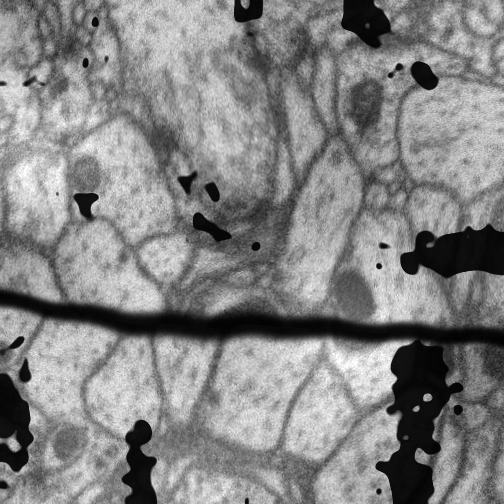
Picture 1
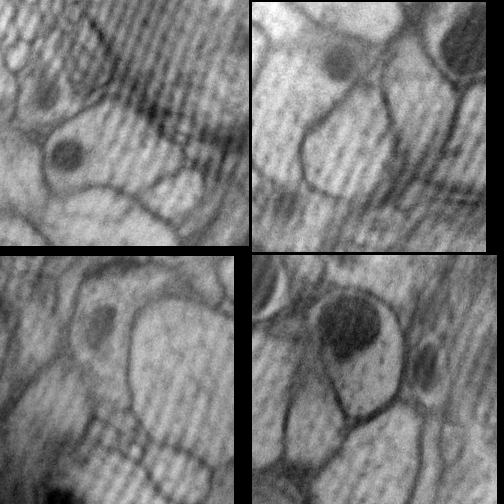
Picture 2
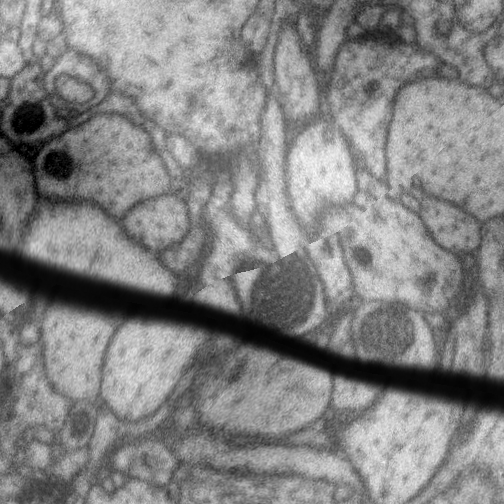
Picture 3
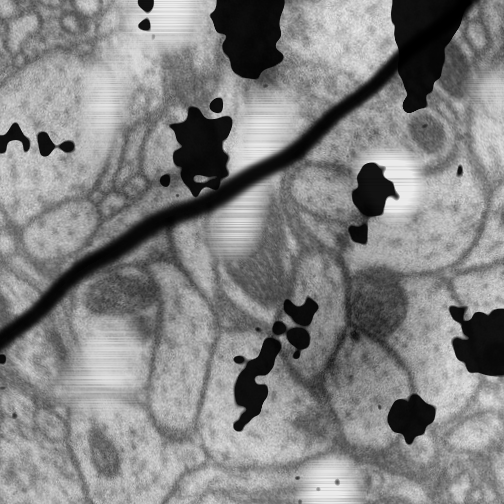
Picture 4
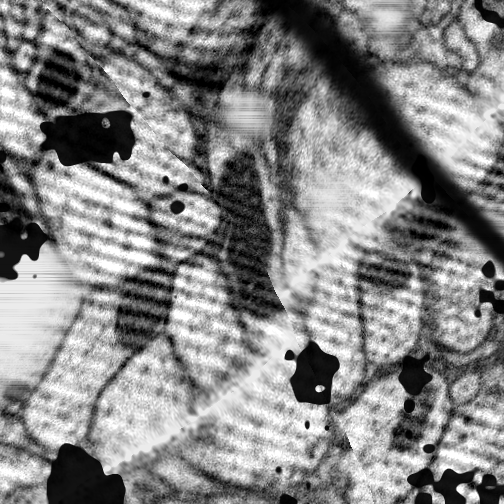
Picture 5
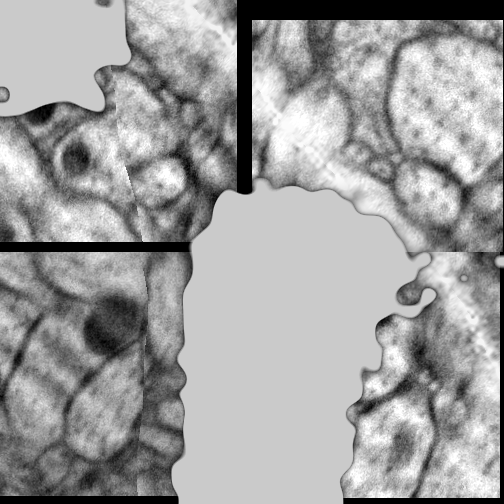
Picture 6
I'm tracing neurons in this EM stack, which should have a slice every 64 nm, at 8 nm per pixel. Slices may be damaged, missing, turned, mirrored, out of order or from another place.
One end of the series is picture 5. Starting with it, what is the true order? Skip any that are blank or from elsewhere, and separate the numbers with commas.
5, 4, 6, 3, 2, 1

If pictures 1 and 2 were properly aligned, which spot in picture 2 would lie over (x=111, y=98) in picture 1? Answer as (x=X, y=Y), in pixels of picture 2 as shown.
(x=94, y=88)

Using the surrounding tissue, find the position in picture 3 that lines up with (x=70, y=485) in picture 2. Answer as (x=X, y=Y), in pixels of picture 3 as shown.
(x=369, y=239)

